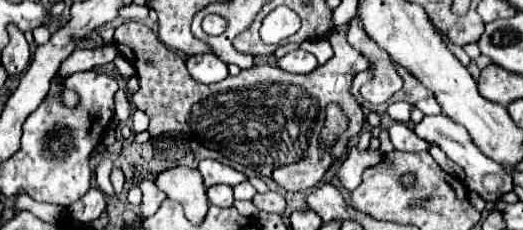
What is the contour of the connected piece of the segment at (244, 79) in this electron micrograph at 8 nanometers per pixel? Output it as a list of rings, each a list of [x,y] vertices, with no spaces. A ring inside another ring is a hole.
[[[131,21],[119,25],[115,29],[113,43],[137,71],[139,91],[133,93],[131,99],[135,107],[147,113],[151,137],[157,137],[165,131],[185,131],[207,149],[215,149],[231,161],[245,163],[259,175],[273,179],[285,191],[307,191],[323,179],[327,169],[341,157],[341,153],[361,131],[365,121],[359,103],[349,95],[349,87],[355,73],[365,71],[369,63],[347,43],[345,31],[347,25],[337,27],[337,31],[329,37],[335,55],[327,65],[319,65],[315,73],[293,75],[281,71],[279,67],[255,65],[241,71],[237,77],[229,75],[227,79],[213,85],[193,81],[185,67],[185,61],[167,45],[163,45],[163,41],[151,31],[151,27],[143,23]],[[329,101],[335,101],[343,107],[349,117],[349,129],[345,131],[345,135],[341,135],[331,153],[319,153],[319,149],[307,149],[307,137],[313,137],[321,105],[327,105]],[[289,109],[303,109],[303,133],[299,129],[295,113],[291,113]]]

